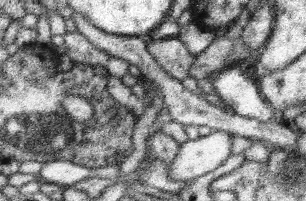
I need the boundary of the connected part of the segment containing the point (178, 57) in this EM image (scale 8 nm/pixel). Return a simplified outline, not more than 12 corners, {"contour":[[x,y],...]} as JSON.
{"contour":[[178,36],[147,38],[147,49],[176,80],[189,76],[196,54]]}

